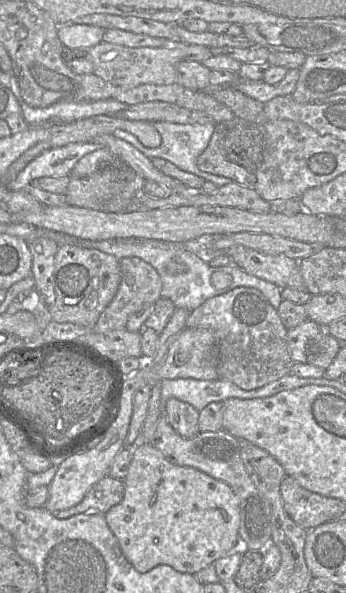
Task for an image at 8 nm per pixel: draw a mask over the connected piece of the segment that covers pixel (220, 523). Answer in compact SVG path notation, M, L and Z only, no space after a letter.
M139 442L132 448L132 460L123 482L122 501L104 516L123 555L138 572L146 573L158 565L169 565L180 573L195 575L241 547L239 500L225 482L196 468L171 463L146 442Z

